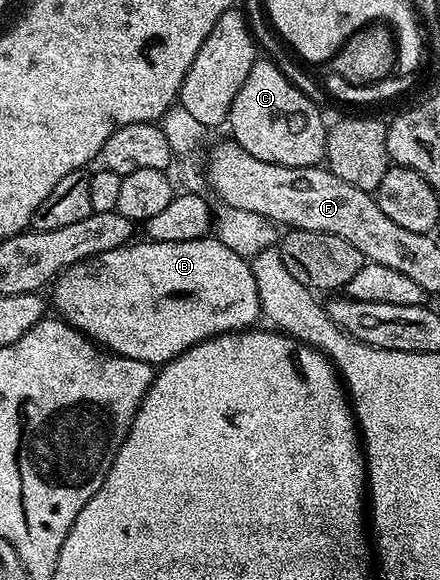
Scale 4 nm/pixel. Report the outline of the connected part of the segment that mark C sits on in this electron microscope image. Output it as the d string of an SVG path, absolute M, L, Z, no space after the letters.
M257 60L250 68L242 88L238 88L234 104L230 104L226 126L227 129L232 129L231 141L246 148L250 156L258 156L258 160L283 166L319 166L326 158L324 152L326 121L324 122L323 116L320 115L320 109L317 103L311 102L290 79L282 74L275 61Z

